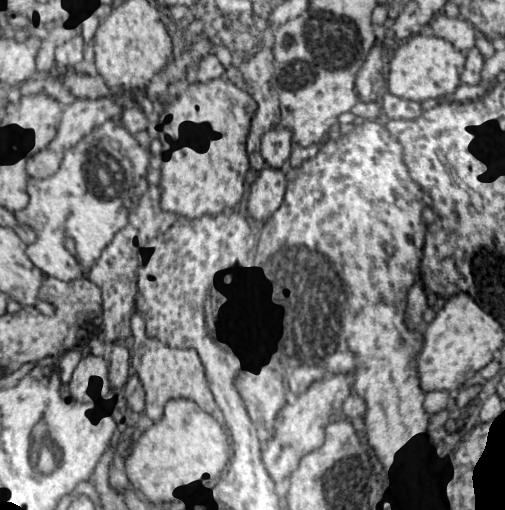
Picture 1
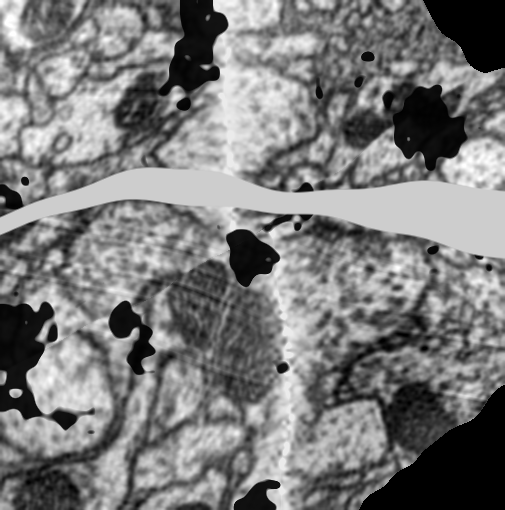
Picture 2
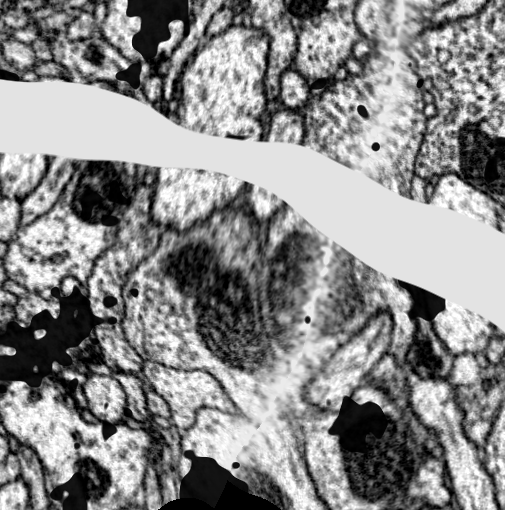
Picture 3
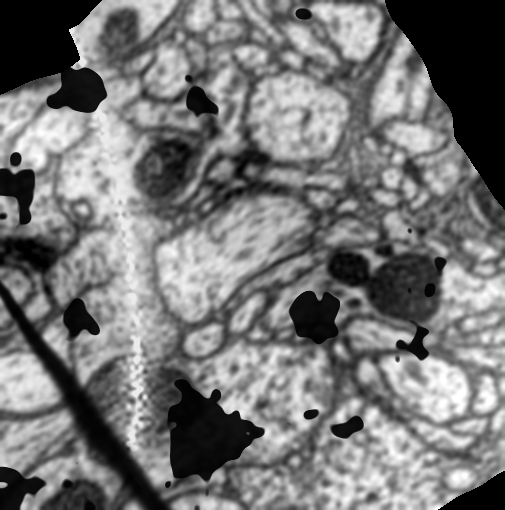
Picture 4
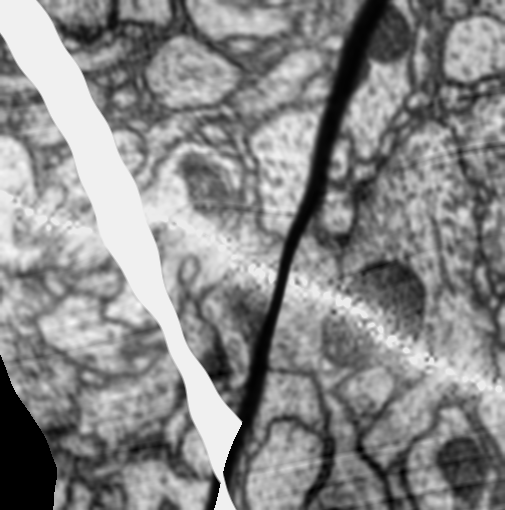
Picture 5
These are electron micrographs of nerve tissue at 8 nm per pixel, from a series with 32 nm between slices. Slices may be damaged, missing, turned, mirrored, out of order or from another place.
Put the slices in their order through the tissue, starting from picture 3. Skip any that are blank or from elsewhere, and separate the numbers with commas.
3, 4, 1, 2, 5

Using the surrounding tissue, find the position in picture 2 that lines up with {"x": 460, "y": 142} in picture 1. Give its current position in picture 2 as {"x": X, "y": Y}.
{"x": 493, "y": 305}

